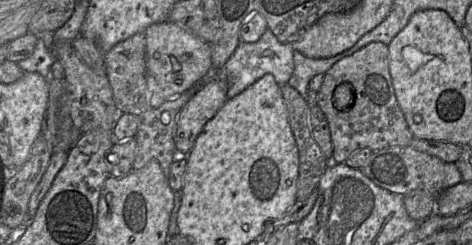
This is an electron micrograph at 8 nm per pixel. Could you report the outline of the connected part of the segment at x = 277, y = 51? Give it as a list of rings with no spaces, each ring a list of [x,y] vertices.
[[[267,28],[258,41],[254,43],[241,41],[232,56],[214,76],[221,77],[227,82],[227,99],[235,97],[265,74],[272,74],[278,85],[283,86],[287,84],[294,70],[293,52],[291,43],[280,42]]]

